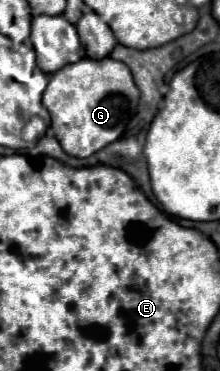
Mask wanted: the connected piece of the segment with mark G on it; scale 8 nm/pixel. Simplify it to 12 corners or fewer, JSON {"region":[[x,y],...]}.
{"region":[[83,58],[49,76],[61,148],[115,142],[139,102],[129,68]]}

